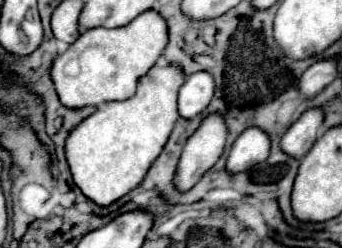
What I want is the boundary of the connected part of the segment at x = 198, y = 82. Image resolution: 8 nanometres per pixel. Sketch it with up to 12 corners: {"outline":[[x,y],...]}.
{"outline":[[210,73],[188,75],[178,115],[192,119],[212,101]]}

